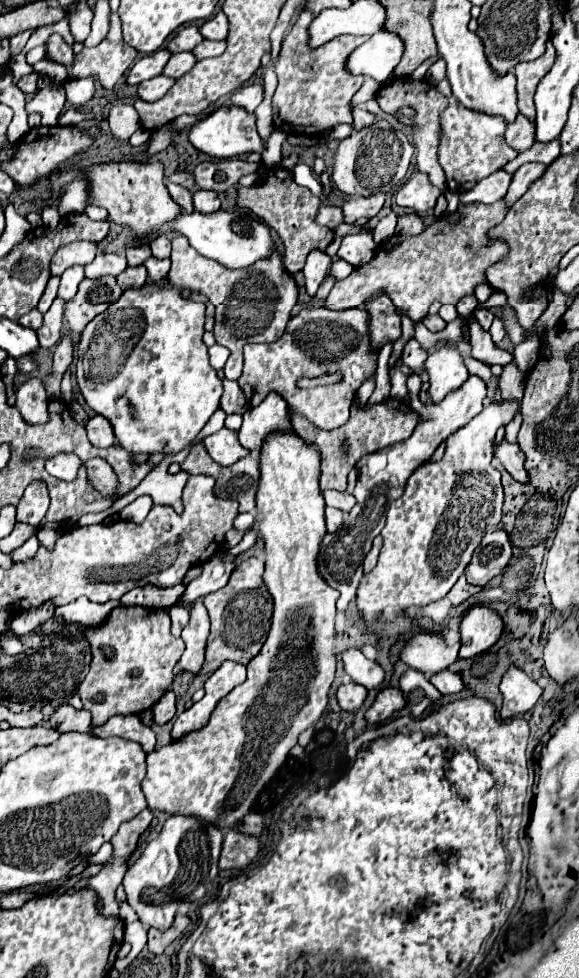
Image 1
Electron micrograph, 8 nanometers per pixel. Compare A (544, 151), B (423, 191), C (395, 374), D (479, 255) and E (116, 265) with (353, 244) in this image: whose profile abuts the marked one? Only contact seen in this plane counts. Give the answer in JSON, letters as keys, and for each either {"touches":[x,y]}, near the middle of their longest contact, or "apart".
{"A":"apart","B":"apart","C":"apart","D":{"touches":[368,260]},"E":"apart"}

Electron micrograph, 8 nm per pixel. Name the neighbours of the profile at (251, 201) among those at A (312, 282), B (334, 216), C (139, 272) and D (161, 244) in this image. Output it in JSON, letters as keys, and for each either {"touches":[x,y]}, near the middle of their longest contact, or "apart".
{"A":{"touches":[308,254]},"B":{"touches":[319,223]},"C":"apart","D":"apart"}

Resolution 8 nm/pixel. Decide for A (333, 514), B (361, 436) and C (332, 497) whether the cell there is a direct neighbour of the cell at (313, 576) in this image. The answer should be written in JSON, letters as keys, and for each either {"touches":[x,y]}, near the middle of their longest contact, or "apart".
{"A":{"touches":[325,519]},"B":{"touches":[317,452]},"C":{"touches":[323,498]}}

